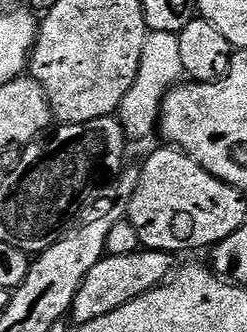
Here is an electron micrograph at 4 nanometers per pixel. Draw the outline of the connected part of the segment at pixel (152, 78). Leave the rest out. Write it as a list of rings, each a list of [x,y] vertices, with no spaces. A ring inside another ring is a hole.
[[[167,31],[146,32],[143,39],[143,56],[139,58],[139,71],[135,75],[135,83],[131,83],[131,91],[127,91],[125,96],[128,103],[119,106],[115,114],[128,140],[143,139],[144,136],[158,132],[161,100],[184,77],[183,58],[179,52],[177,34]]]

